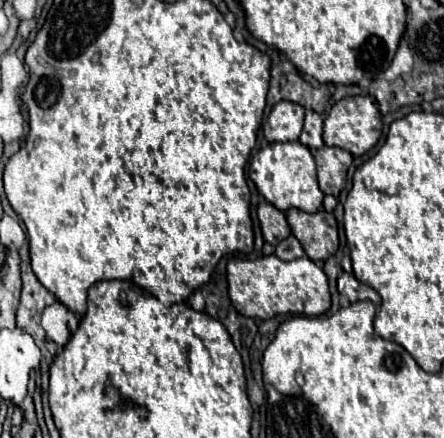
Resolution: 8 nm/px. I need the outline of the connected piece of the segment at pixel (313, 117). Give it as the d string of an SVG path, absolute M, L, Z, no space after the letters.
M307 111L305 115L305 127L301 131L299 141L307 145L311 151L323 147L323 119L315 111Z

